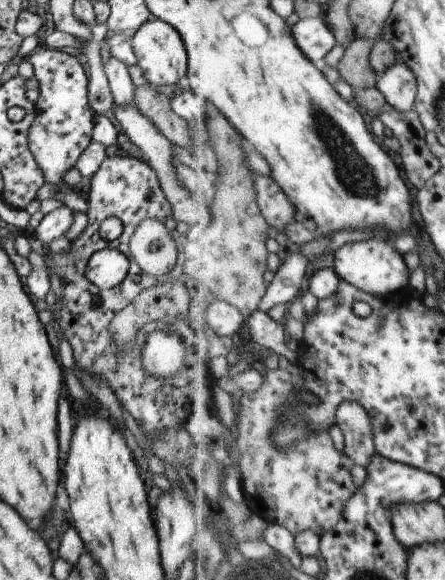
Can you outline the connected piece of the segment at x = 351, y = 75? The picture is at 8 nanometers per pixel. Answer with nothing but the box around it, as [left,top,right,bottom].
[338,40,380,91]

